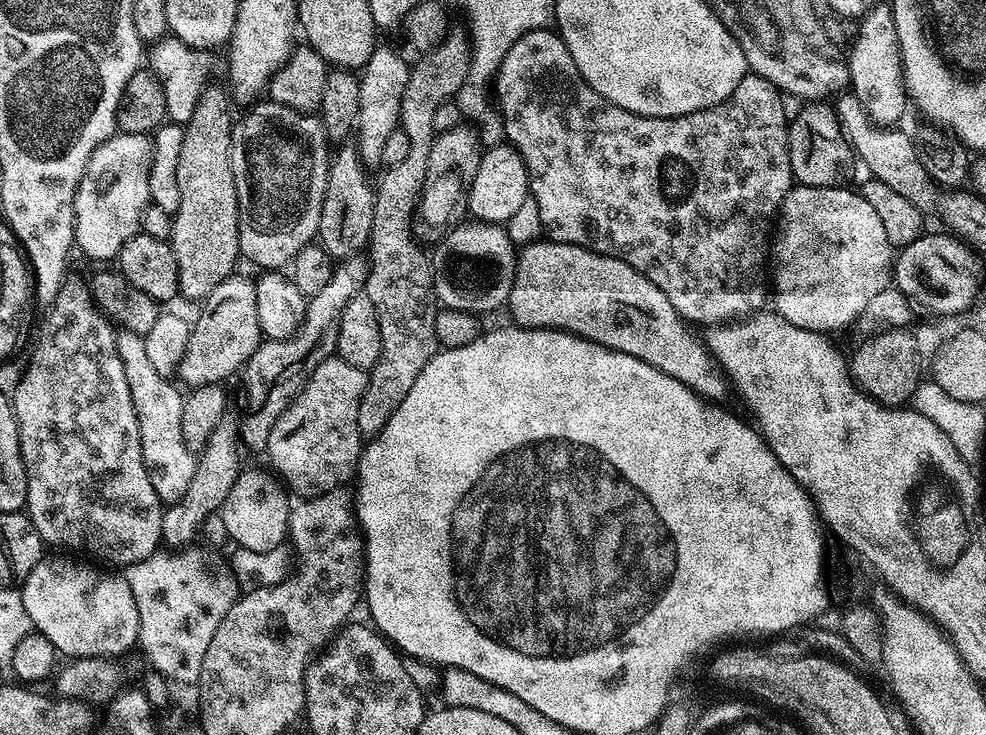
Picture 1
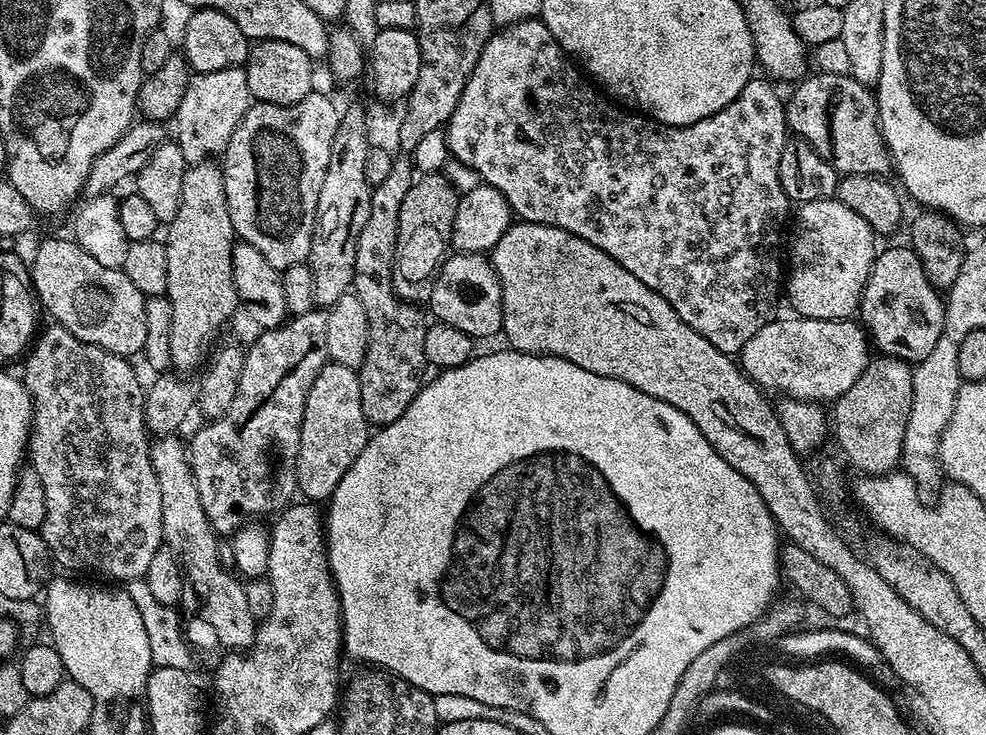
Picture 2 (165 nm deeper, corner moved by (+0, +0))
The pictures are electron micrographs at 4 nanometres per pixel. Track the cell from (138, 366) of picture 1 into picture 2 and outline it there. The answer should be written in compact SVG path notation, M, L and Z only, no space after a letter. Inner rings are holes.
M176 434L161 436L150 444L158 490L162 490L164 544L176 555L184 571L189 614L196 620L205 620L212 627L217 642L224 650L247 650L256 637L258 620L254 614L250 614L245 585L231 572L232 577L220 561L221 541L206 518L206 510L202 510L202 498L198 498L198 486L188 461L188 450L185 441L180 441L180 438Z

